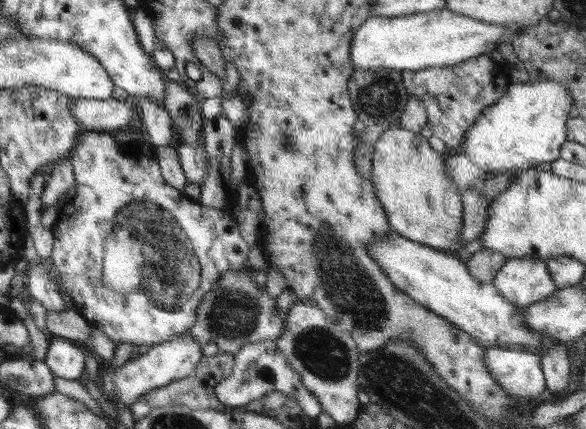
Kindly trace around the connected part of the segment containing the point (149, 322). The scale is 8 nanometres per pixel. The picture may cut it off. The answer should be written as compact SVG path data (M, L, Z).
M84 131L80 144L74 148L70 160L74 168L76 195L73 197L72 206L66 206L60 214L52 228L54 238L52 254L48 259L48 264L53 266L60 275L60 286L64 290L64 295L68 295L74 302L75 309L88 321L88 324L106 334L116 346L120 344L132 344L132 346L142 346L142 344L153 346L170 340L172 336L181 335L188 326L194 324L196 320L196 308L202 304L206 292L214 288L214 284L220 280L224 272L238 272L242 270L244 261L250 252L248 244L237 226L237 220L228 211L202 206L196 200L190 199L181 190L169 185L163 178L158 166L156 147L151 144L139 145L140 154L130 156L122 152L122 146L116 142L114 136L109 132Z

